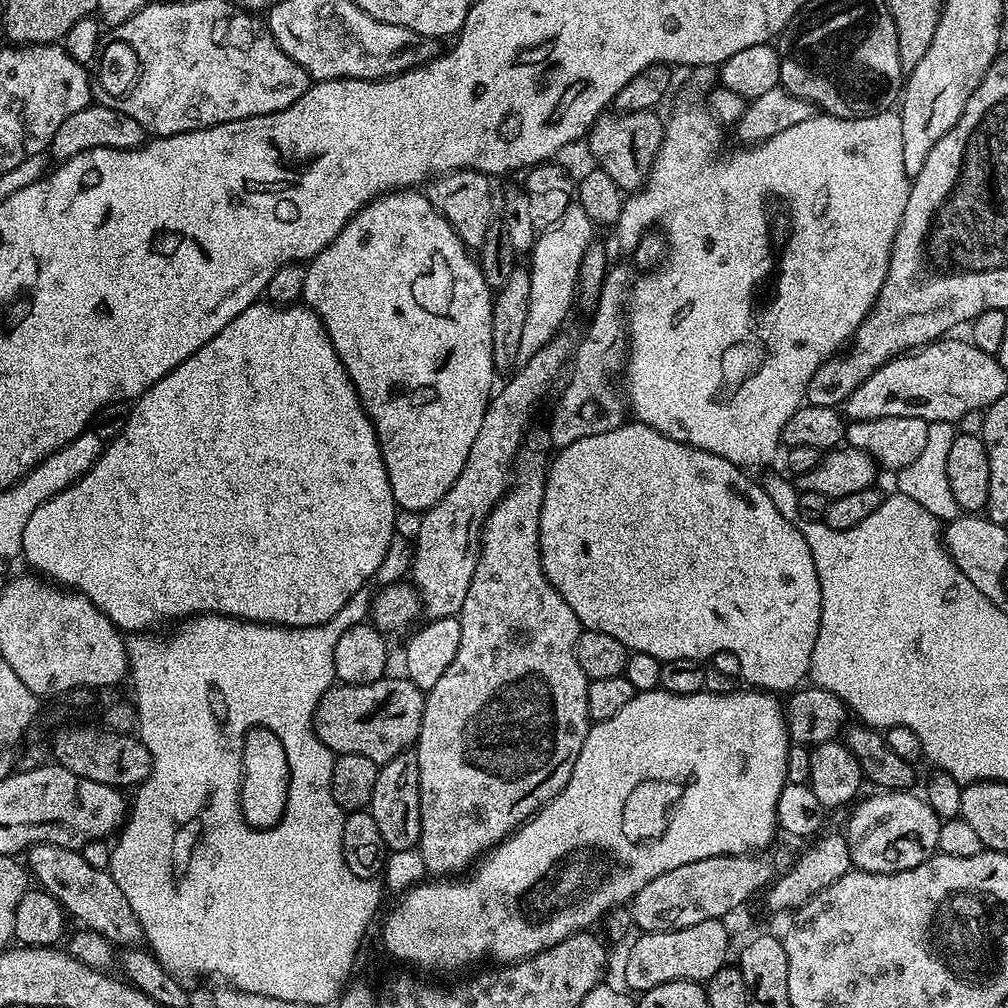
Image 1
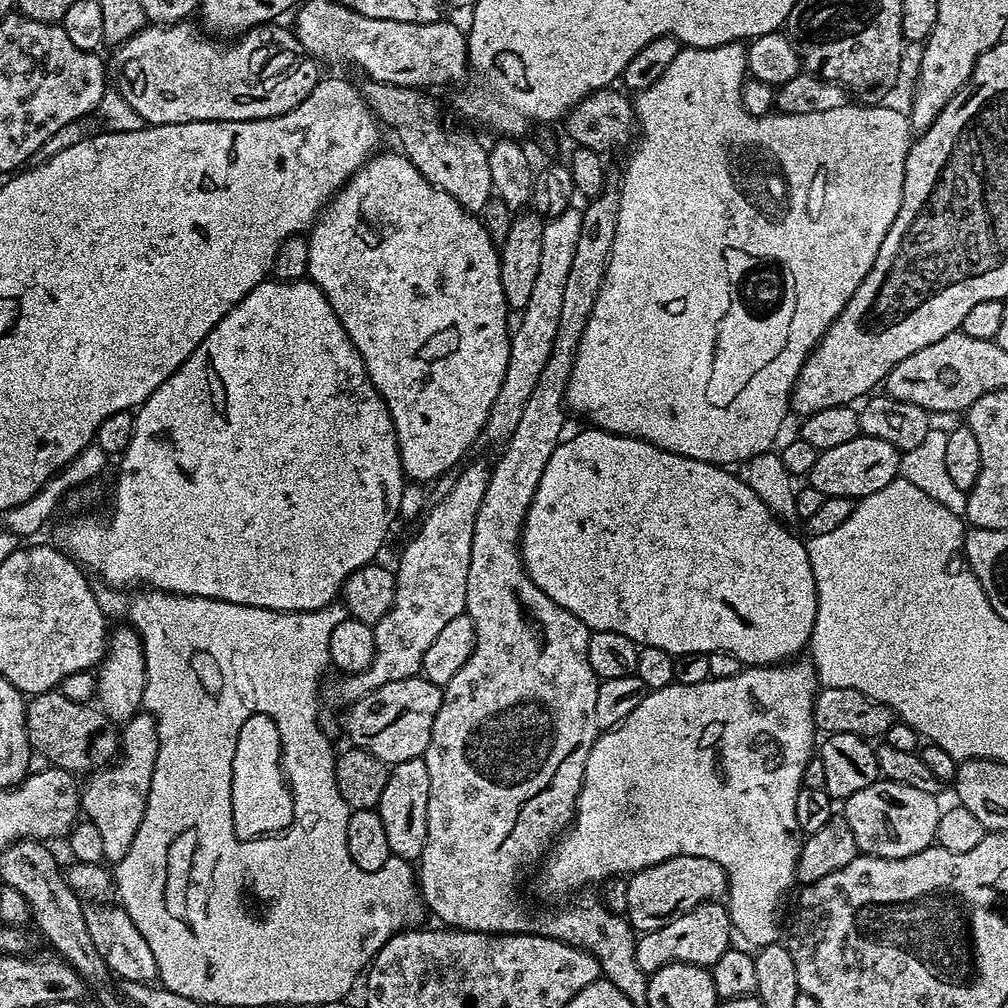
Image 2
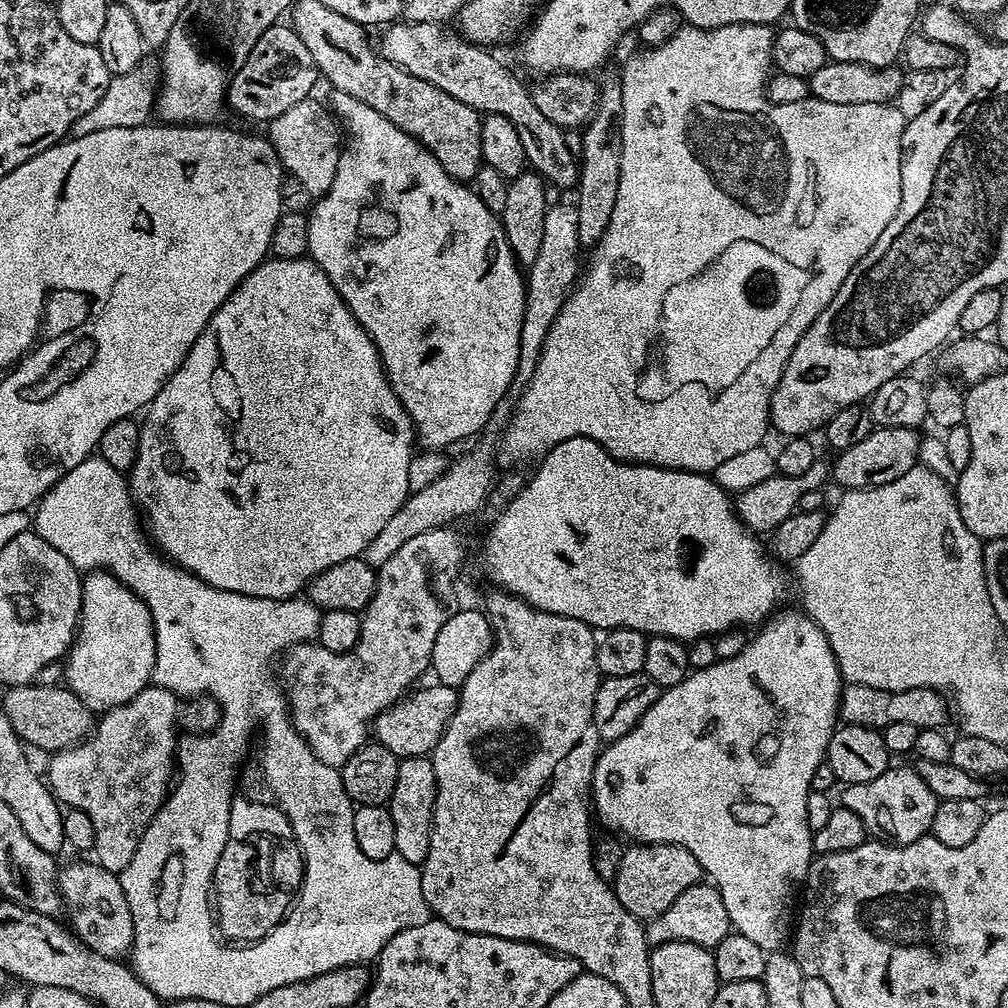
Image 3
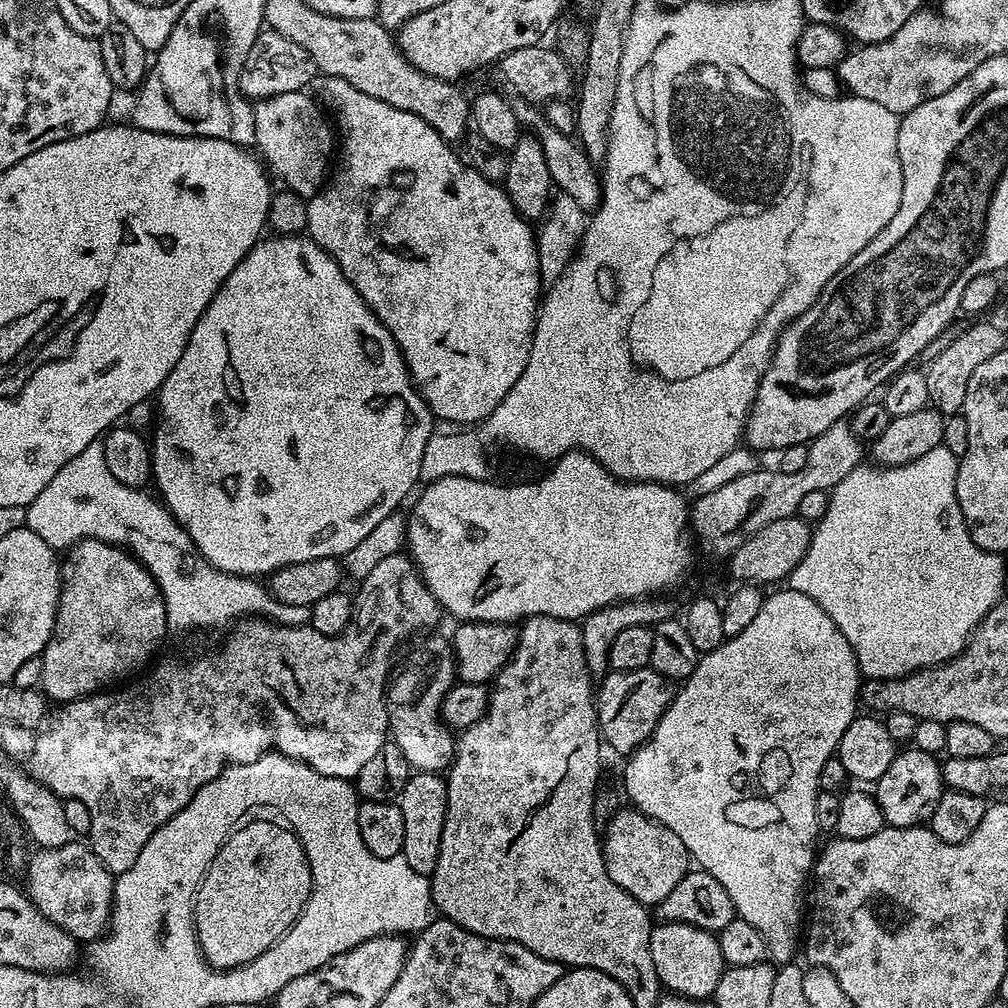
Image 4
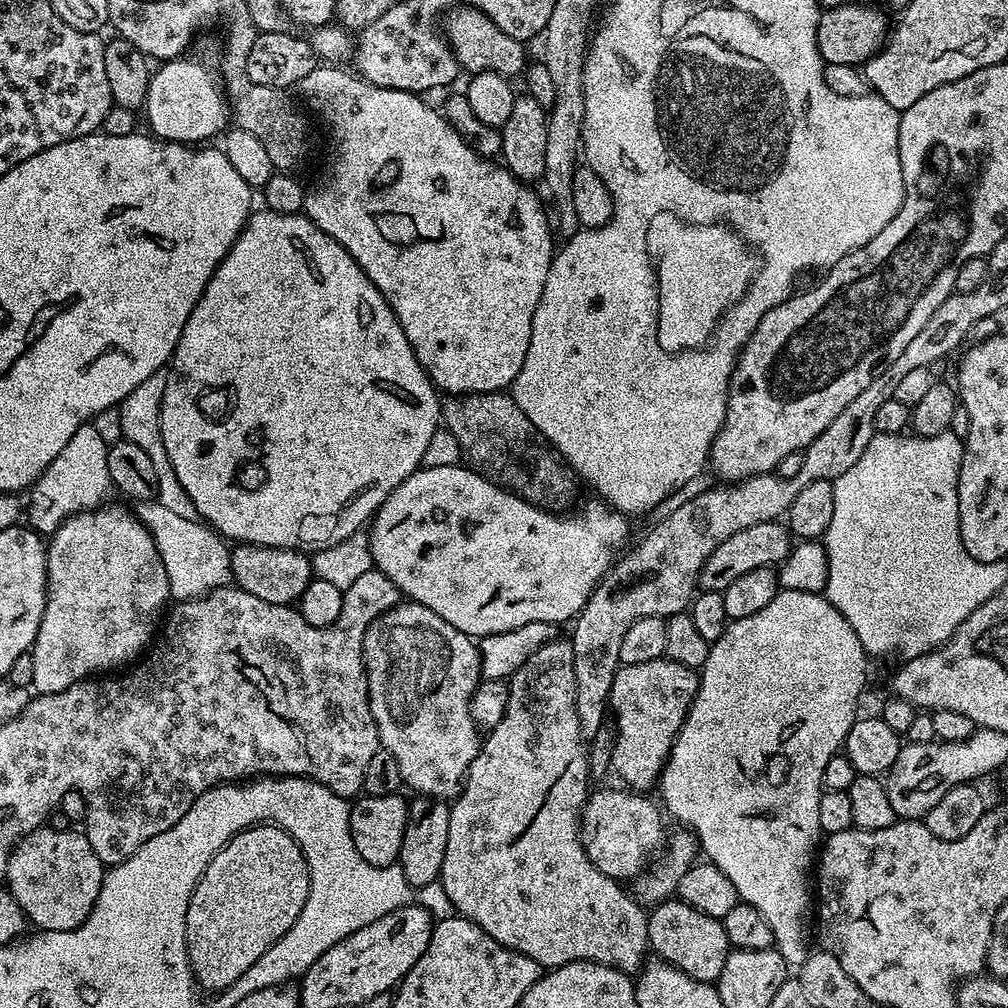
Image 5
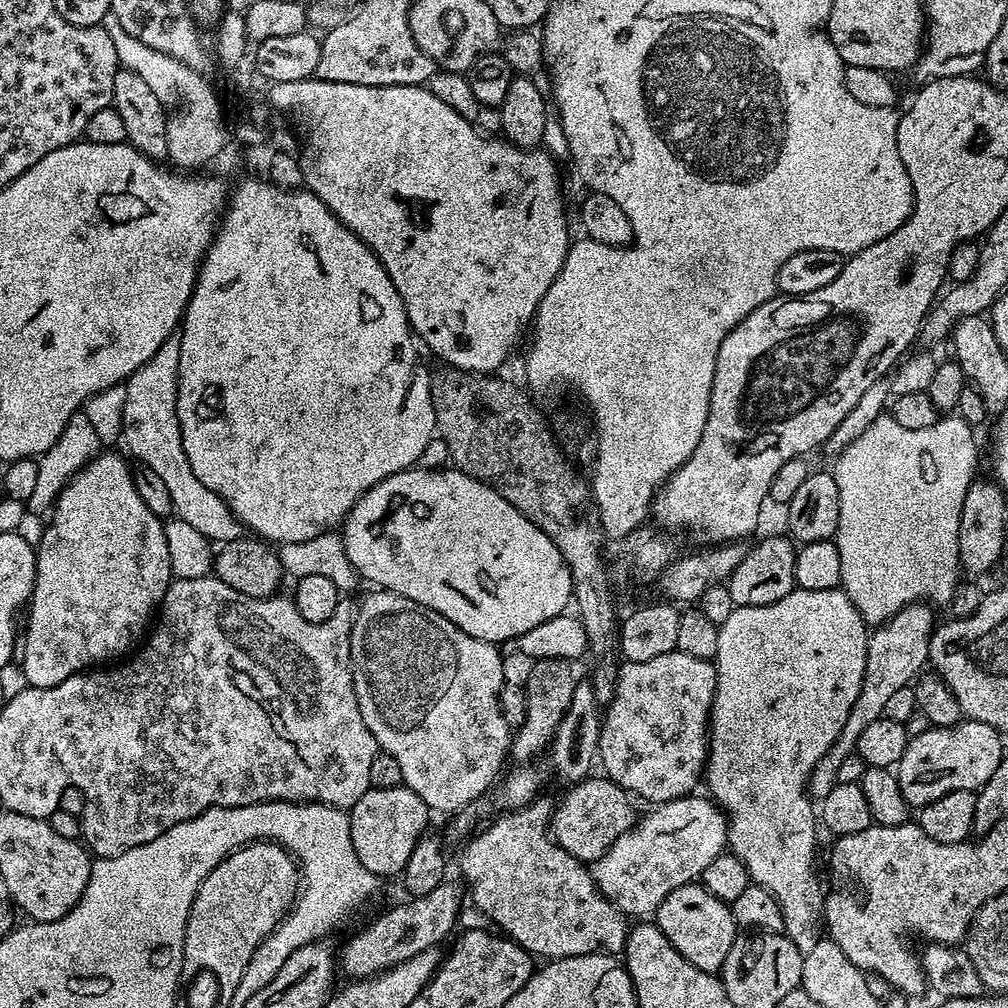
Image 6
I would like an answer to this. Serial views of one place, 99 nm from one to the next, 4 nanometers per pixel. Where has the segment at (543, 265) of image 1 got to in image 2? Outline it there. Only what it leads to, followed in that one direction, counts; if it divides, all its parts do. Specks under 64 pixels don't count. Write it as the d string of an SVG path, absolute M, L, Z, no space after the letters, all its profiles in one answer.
M576 206L551 217L544 225L538 279L534 282L530 302L526 302L522 309L521 316L524 317L511 333L510 362L506 362L506 378L502 378L502 390L498 390L498 398L494 398L494 406L484 424L483 443L497 446L507 444L518 427L518 418L522 418L526 398L530 398L530 393L534 391L534 382L538 382L538 374L542 374L546 361L550 358L550 350L554 350L554 334L558 334L558 317L562 315L562 289L566 287L566 277L570 274L574 249L578 247L578 233L581 231L582 211Z

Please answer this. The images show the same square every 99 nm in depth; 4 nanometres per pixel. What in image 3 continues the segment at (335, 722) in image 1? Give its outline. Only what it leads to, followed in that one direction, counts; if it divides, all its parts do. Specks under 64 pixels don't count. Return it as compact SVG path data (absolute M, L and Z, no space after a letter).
M432 682L429 688L417 687L389 706L374 721L375 743L386 746L395 756L428 756L442 738L445 726L456 709L457 689L439 682Z

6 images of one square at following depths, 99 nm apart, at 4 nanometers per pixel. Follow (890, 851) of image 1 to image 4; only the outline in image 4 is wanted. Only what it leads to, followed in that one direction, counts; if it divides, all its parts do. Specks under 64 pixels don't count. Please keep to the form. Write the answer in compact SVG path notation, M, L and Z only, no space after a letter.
M908 746L897 751L894 762L890 762L890 767L886 769L886 774L875 781L874 795L878 806L884 815L884 823L889 828L915 828L929 823L934 814L934 806L938 806L938 798L944 791L944 778L940 775L941 761L937 757L926 754L922 750Z

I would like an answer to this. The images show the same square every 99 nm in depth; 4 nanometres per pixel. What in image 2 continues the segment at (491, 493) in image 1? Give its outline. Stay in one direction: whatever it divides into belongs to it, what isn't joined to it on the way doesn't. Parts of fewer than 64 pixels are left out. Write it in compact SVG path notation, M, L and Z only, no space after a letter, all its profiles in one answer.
M487 463L467 464L459 469L460 477L453 482L452 489L433 508L431 505L427 509L426 515L419 521L420 529L417 530L416 537L405 546L404 553L400 556L400 565L395 565L396 593L392 609L376 623L372 630L376 647L374 658L361 672L345 675L341 679L344 681L336 688L337 694L345 702L376 692L378 686L386 686L386 682L417 675L422 669L422 658L434 642L434 638L438 638L438 633L449 624L450 618L465 615L466 574L470 574L470 546L474 538L474 518L478 518L478 506L482 506L482 494L486 494L490 475Z

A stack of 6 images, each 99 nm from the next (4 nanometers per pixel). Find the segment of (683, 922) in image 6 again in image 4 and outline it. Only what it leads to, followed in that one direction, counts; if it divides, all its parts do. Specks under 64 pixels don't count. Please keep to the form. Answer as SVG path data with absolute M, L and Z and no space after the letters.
M669 920L657 923L650 934L650 958L654 958L654 970L660 979L661 989L674 996L691 1000L708 1000L715 997L718 982L725 970L722 950L716 936L698 926Z

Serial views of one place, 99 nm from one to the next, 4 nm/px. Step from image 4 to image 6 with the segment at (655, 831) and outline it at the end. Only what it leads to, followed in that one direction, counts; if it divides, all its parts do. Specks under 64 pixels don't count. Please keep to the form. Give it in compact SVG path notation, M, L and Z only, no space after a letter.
M600 774L575 781L569 788L572 789L552 809L550 835L574 858L585 862L602 858L602 854L606 854L606 850L610 850L610 846L636 823L638 812L632 809L633 797Z

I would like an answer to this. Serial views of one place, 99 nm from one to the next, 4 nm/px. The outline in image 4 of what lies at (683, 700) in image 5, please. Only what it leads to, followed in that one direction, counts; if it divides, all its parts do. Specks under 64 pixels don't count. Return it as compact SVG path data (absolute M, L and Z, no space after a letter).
M651 668L626 670L625 672L609 671L599 681L595 693L596 720L600 723L600 735L603 743L616 752L631 754L646 743L650 734L658 726L662 714L672 705L674 688L662 674Z

